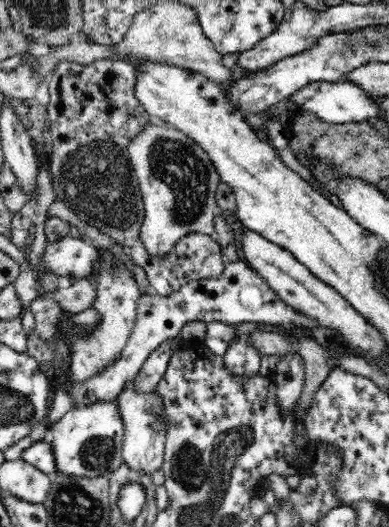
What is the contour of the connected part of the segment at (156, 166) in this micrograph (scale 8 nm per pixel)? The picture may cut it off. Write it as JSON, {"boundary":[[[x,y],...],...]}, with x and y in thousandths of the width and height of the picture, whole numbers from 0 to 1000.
{"boundary":[[[388,233],[373,239],[373,247],[337,268],[329,288],[375,393],[375,416],[362,427],[362,455],[373,459],[388,482],[416,486],[440,480],[450,461],[481,442],[517,440],[540,448],[553,442],[550,414],[568,404],[553,366],[558,366],[558,351],[571,343],[563,340],[563,326],[553,324],[542,304],[535,302],[532,288],[512,281],[501,268],[473,258],[455,245],[424,245]]]}

